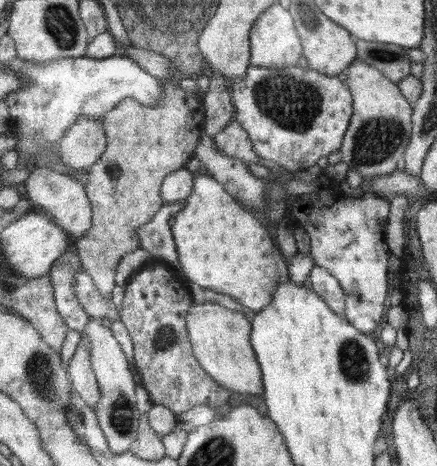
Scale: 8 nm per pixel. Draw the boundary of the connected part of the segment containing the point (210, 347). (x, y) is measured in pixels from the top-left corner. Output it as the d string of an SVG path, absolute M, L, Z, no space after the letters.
M193 303L185 314L185 327L192 353L199 366L219 385L239 393L264 393L262 372L250 343L251 323L248 315L220 304Z

